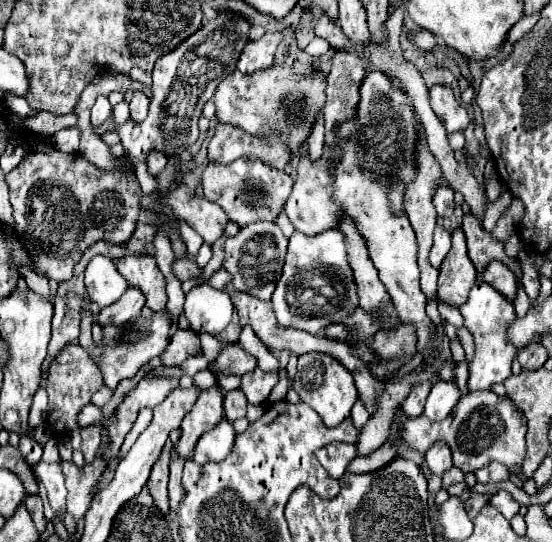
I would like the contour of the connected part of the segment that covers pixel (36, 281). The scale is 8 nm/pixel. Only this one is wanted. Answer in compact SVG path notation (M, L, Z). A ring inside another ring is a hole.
M18 265L18 271L26 277L26 283L30 289L38 291L40 295L50 295L50 285L48 285L48 279L42 277L42 275L36 275L30 267L26 265Z

